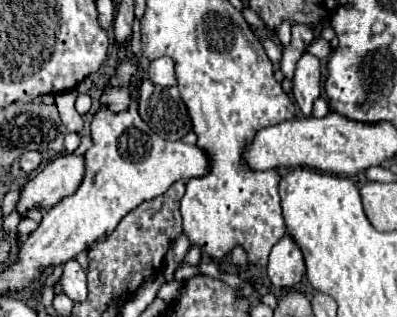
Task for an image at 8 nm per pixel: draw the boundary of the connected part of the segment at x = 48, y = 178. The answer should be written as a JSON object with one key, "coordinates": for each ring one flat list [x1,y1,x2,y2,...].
{"coordinates":[[64,153,50,161,36,177,30,177,16,203,16,211,24,217,30,209,50,209,68,193,74,193,84,179,84,157]]}

